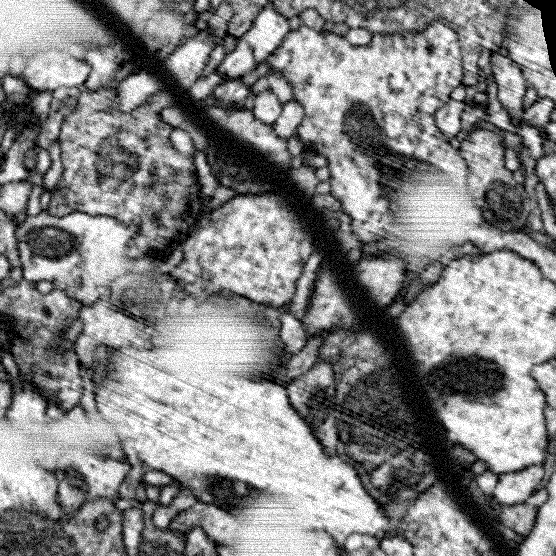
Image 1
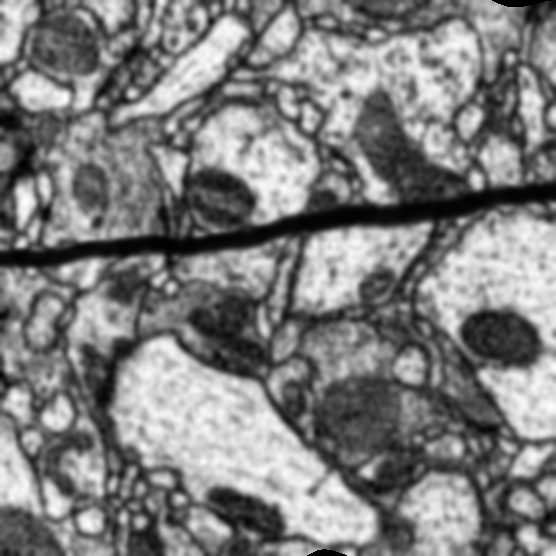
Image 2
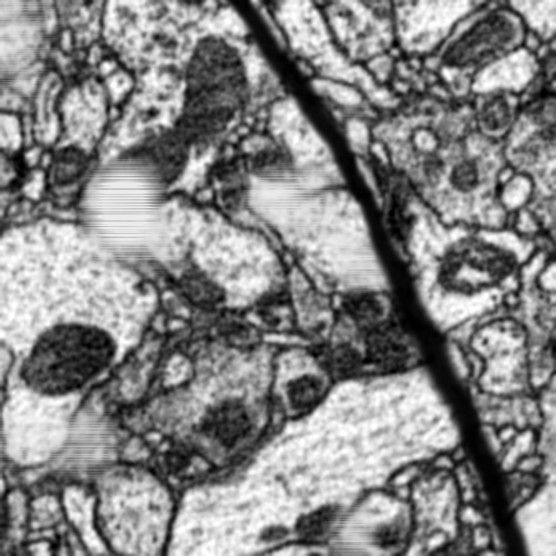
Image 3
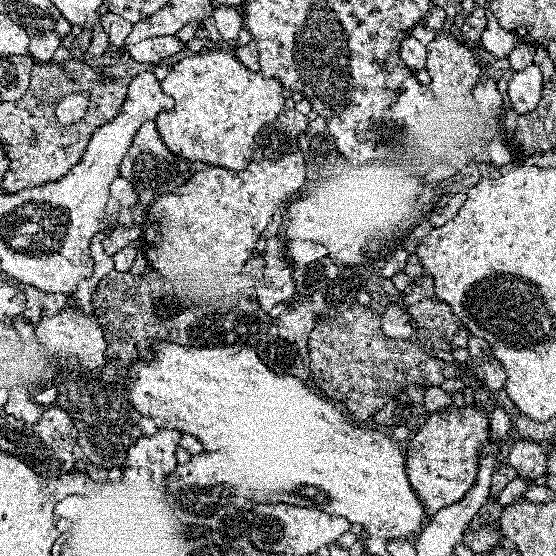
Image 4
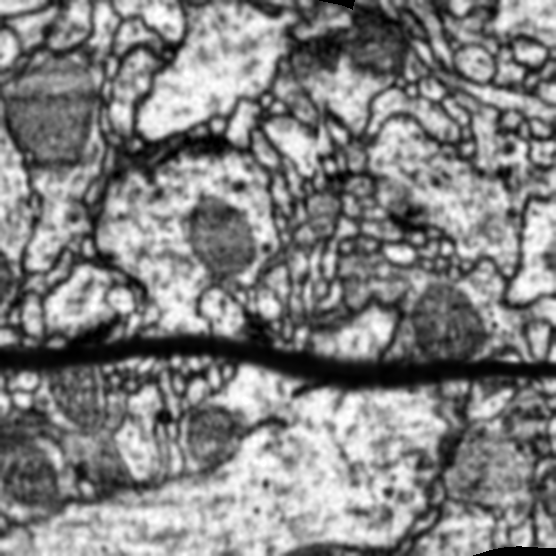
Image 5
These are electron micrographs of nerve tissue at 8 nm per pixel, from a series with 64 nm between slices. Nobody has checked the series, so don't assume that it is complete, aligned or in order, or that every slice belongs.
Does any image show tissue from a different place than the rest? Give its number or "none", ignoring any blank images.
5

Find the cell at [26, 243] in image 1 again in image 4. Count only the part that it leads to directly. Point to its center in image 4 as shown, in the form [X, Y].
[72, 211]

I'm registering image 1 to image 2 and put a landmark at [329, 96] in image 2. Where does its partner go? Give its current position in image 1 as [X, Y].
[309, 92]

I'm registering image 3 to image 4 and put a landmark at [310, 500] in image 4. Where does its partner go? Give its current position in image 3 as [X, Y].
[269, 540]

